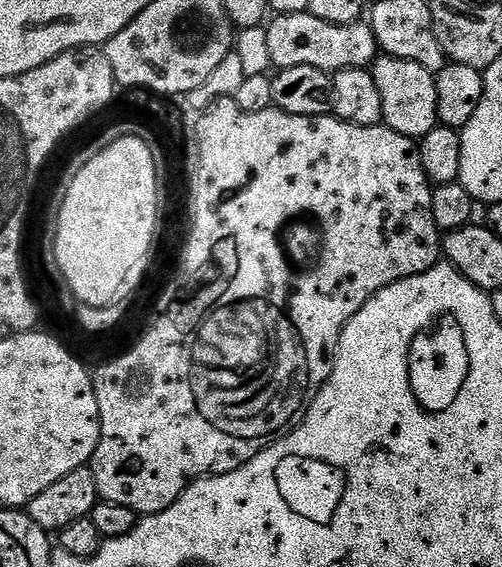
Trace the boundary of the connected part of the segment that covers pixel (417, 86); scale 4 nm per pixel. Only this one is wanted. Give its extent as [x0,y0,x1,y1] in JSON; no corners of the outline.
[372,56,439,139]

